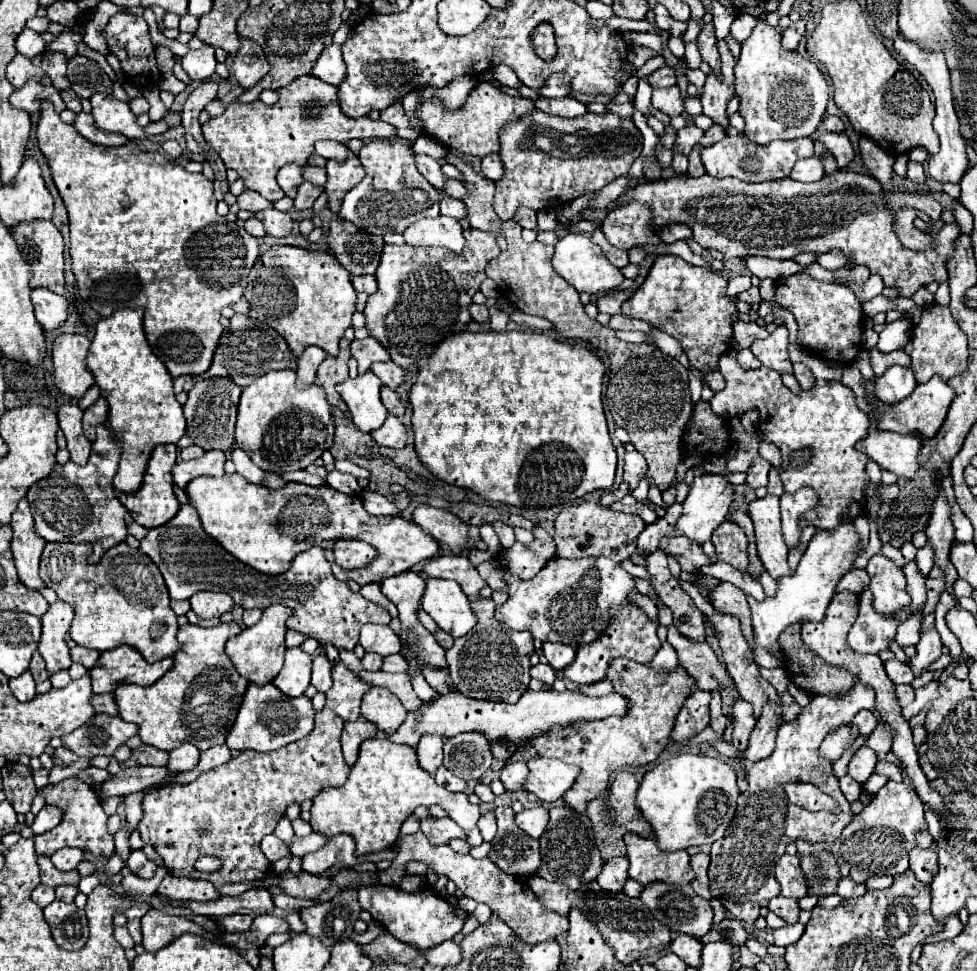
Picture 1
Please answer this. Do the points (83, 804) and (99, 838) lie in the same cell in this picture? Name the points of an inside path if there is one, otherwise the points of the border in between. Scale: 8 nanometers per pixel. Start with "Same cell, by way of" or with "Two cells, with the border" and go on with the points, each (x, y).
Same cell, by way of (95, 821)

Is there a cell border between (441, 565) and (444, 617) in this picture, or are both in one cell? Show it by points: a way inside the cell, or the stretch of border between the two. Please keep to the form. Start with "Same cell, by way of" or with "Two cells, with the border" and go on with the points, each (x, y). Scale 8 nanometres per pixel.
Two cells, with the border (425, 579), (435, 578), (456, 581), (460, 585), (462, 592), (464, 592), (464, 594), (466, 594), (466, 596), (469, 596), (471, 599)

